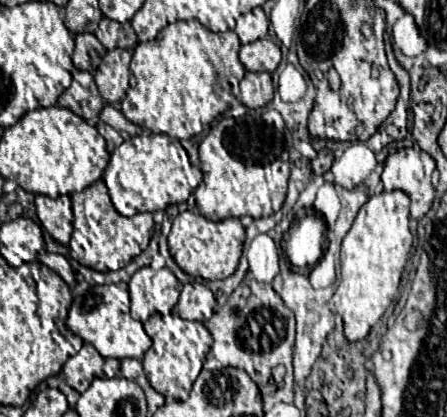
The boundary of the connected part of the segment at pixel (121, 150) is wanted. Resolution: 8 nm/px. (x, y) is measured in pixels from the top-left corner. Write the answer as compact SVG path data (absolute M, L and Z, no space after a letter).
M163 133L131 137L113 151L111 161L103 173L103 181L109 189L113 205L125 217L141 211L153 213L169 205L183 203L202 179L202 171L190 162L188 153L179 141Z

